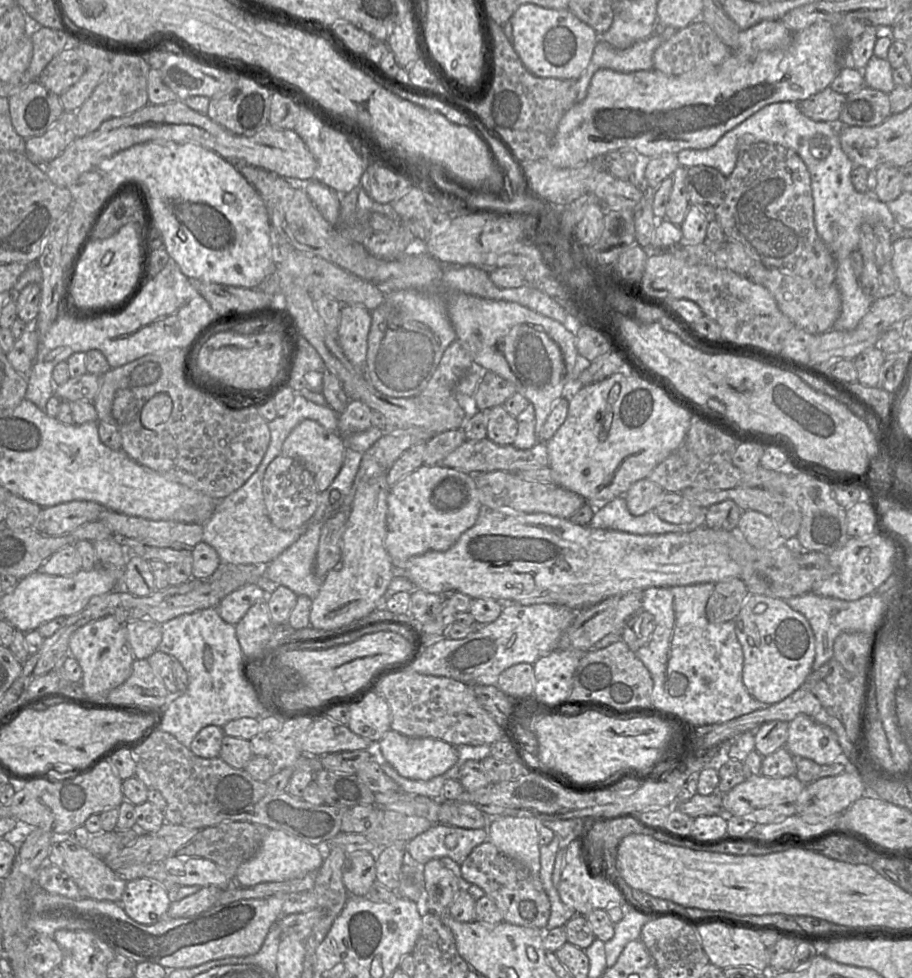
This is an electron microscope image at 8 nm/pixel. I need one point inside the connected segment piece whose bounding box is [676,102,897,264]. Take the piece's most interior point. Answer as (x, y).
(839, 210)

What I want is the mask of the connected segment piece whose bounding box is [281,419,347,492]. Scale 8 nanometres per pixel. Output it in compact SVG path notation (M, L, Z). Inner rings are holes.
M314 420L300 422L285 439L281 455L299 461L314 477L319 492L326 490L338 475L346 449L345 439L338 432L330 432Z

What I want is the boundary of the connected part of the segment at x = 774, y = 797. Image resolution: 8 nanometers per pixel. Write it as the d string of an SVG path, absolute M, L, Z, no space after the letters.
M763 775L750 776L723 795L724 812L728 816L739 816L756 824L771 824L797 813L797 799L805 784L795 775L771 778Z

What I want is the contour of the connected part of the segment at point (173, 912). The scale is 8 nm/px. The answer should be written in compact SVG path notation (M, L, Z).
M216 886L200 887L194 894L173 901L166 915L170 918L185 918L200 914L212 908L222 892L223 889Z

